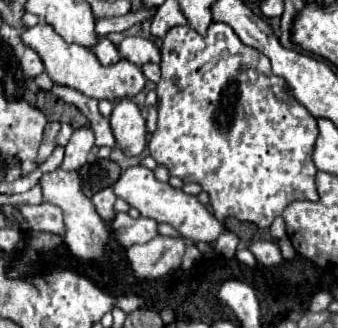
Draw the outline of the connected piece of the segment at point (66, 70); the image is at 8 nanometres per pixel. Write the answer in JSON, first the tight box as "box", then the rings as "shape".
{"box":[20,23,146,101],"shape":[[[38,23],[36,27],[30,27],[26,29],[22,35],[20,35],[22,43],[30,49],[34,49],[44,67],[46,67],[46,73],[50,75],[50,79],[56,83],[56,85],[64,85],[64,87],[72,87],[72,89],[78,89],[80,93],[88,95],[88,97],[94,97],[94,99],[108,99],[108,101],[114,101],[114,99],[126,99],[126,97],[134,97],[136,93],[140,93],[146,85],[146,77],[142,75],[140,67],[136,67],[134,63],[128,63],[126,59],[122,59],[120,63],[112,65],[112,67],[104,67],[100,65],[100,61],[96,59],[96,55],[82,47],[82,45],[74,45],[74,43],[66,43],[52,27],[48,27],[46,23]]]}

